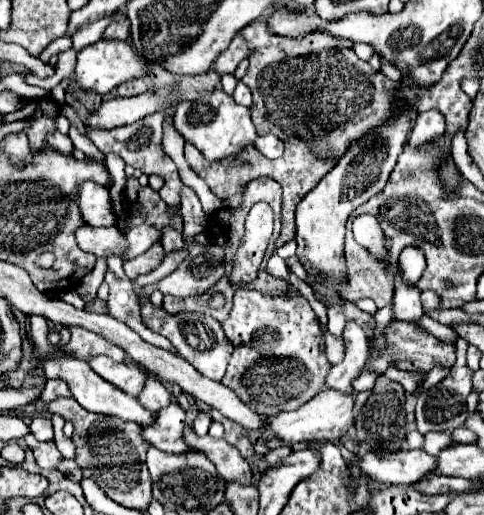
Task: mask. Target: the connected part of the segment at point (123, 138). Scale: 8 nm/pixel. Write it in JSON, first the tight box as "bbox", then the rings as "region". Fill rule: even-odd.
{"bbox":[92,112,180,208],"region":[[[156,112],[156,114],[150,114],[134,124],[128,124],[128,126],[120,126],[120,128],[114,128],[114,130],[108,130],[108,140],[92,140],[96,144],[96,148],[100,148],[100,152],[108,154],[108,152],[114,152],[118,154],[126,164],[134,166],[136,170],[144,172],[146,176],[152,176],[152,174],[158,174],[164,178],[164,186],[160,190],[160,198],[172,206],[172,208],[180,208],[180,176],[178,176],[178,170],[176,170],[176,164],[172,162],[172,158],[162,150],[162,116]]]}

